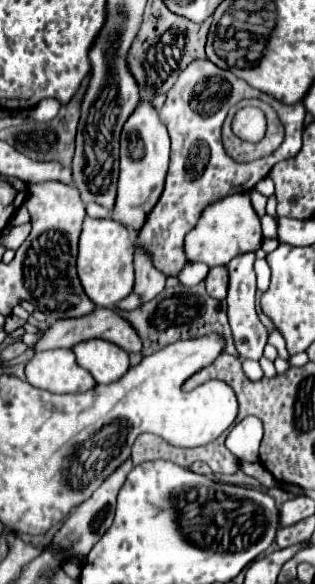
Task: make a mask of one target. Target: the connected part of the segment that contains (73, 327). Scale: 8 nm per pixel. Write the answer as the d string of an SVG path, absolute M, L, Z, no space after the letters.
M95 309L93 313L89 315L83 315L83 317L67 317L67 319L57 319L53 323L53 327L49 327L49 331L43 335L43 339L35 345L35 351L45 351L45 349L55 349L55 347L71 347L71 345L77 345L81 341L87 341L87 339L95 339L95 337L101 337L101 339L107 339L111 343L117 343L119 347L123 347L127 353L129 351L135 351L135 353L141 353L143 349L143 343L139 341L139 335L135 333L135 329L131 329L131 323L121 317L119 313L115 313L113 309Z

